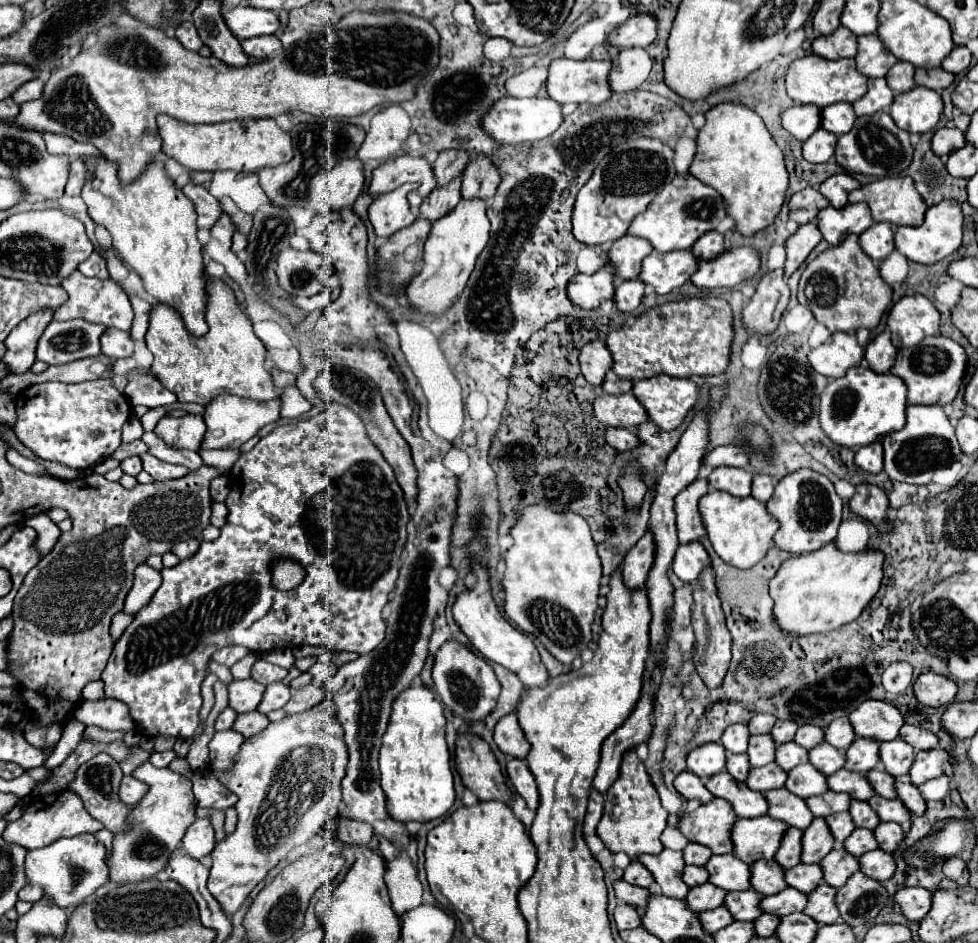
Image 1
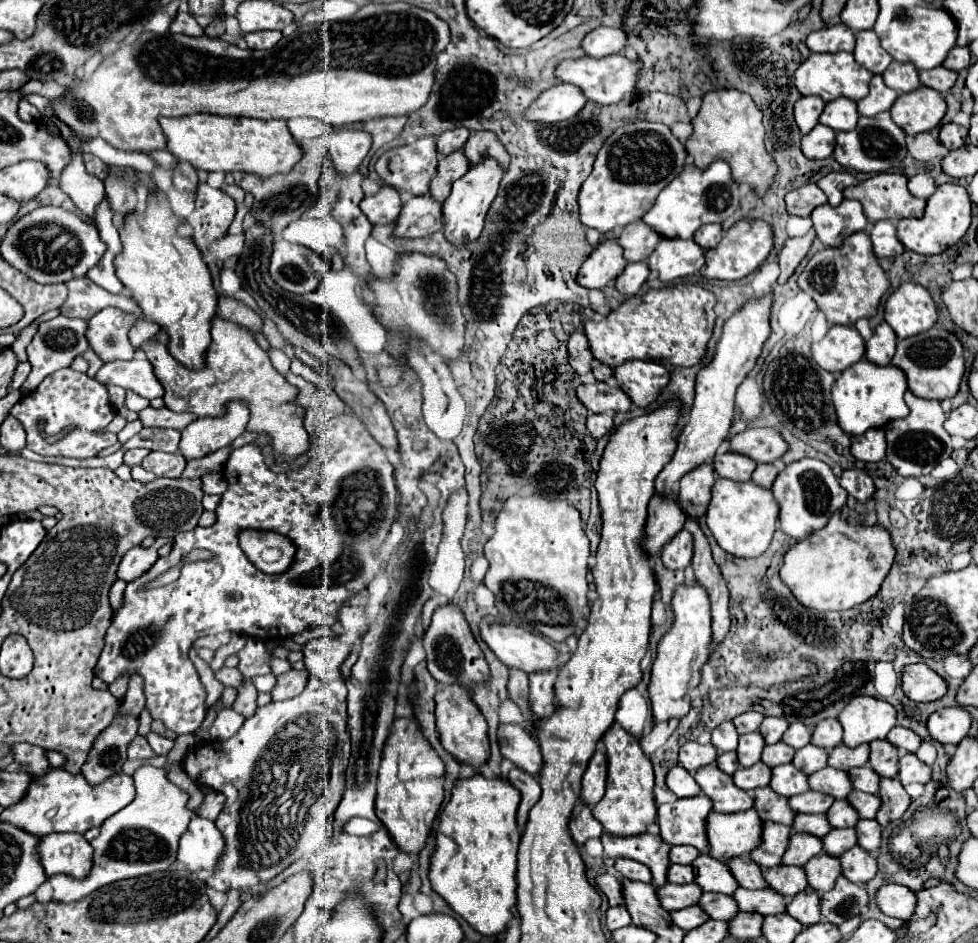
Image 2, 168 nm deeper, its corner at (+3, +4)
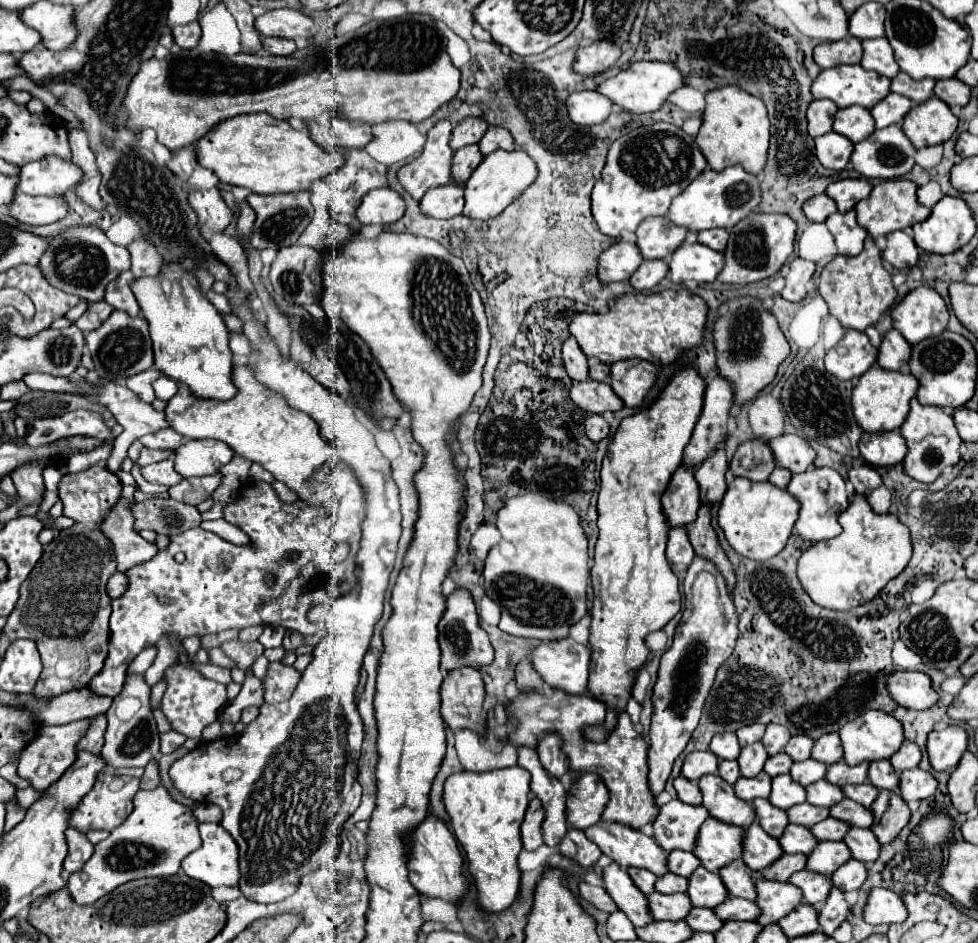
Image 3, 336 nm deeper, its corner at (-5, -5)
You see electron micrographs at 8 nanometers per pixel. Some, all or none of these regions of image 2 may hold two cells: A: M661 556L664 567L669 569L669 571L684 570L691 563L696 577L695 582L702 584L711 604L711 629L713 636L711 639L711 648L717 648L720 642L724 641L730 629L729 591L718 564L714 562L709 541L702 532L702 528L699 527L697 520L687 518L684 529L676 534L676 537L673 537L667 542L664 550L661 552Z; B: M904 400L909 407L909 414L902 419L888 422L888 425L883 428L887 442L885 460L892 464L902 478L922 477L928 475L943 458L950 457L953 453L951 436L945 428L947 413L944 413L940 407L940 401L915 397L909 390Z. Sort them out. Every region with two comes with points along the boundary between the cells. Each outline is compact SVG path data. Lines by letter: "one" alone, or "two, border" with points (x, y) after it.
A: two, border (684, 529), (691, 534), (693, 541), (691, 562)
B: one

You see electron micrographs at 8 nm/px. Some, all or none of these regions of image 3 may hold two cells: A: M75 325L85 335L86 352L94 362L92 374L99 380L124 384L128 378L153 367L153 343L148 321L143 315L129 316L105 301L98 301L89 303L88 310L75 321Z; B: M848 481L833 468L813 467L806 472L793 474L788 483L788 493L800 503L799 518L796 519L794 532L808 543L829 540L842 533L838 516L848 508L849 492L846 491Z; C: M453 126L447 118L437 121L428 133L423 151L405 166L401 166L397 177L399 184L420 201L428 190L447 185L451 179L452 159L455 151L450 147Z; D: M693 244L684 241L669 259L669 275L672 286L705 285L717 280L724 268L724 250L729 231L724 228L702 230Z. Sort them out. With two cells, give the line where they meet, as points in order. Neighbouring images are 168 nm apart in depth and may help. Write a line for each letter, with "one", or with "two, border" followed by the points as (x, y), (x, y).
A: two, border (115, 309), (100, 324), (86, 335)
B: one
C: one
D: two, border (697, 242), (710, 247), (722, 252)

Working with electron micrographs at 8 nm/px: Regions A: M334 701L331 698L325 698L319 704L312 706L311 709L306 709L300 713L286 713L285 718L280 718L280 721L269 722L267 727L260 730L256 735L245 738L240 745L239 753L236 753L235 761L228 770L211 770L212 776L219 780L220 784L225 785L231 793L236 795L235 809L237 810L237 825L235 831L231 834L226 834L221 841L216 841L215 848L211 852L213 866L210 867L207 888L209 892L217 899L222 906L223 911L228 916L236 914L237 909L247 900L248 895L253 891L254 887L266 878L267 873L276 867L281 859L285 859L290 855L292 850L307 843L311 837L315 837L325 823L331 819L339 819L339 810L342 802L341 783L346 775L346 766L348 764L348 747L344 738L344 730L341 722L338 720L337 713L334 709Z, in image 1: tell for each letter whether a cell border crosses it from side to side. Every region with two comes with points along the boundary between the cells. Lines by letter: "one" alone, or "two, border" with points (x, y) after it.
A: one

